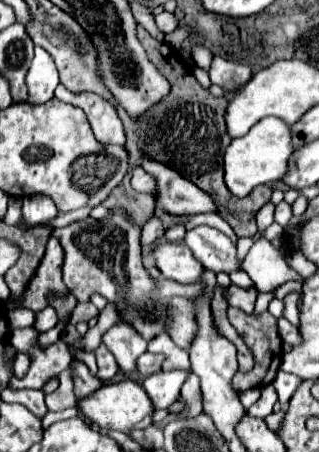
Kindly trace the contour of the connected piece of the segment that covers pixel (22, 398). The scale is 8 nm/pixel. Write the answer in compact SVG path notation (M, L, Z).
M5 388L1 392L1 400L23 404L23 406L27 406L41 420L49 412L47 406L45 406L45 402L43 402L43 392L23 392L23 390L9 390L9 388Z

